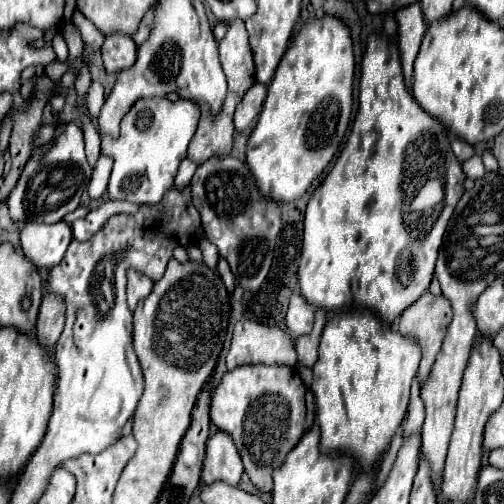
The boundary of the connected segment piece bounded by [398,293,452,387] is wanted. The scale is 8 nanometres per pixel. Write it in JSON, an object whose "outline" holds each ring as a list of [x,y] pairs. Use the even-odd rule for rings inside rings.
{"outline":[[[422,293],[400,315],[398,331],[406,337],[416,339],[418,345],[422,347],[422,361],[418,371],[420,387],[430,377],[450,317],[452,317],[452,309],[448,299],[444,299],[444,295],[432,295],[432,293]]]}

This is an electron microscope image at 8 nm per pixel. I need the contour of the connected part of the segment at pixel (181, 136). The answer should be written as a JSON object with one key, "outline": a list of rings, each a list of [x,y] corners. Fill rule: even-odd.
{"outline":[[[168,97],[138,99],[120,123],[118,137],[102,137],[102,155],[112,157],[112,177],[108,185],[110,199],[138,205],[156,205],[174,185],[180,163],[186,159],[188,143],[196,133],[200,107],[188,99],[170,101]]]}

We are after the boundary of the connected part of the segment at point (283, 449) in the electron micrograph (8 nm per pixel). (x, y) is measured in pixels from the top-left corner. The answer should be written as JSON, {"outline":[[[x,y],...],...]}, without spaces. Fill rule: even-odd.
{"outline":[[[240,365],[224,373],[210,399],[210,419],[228,431],[244,459],[244,471],[260,491],[272,491],[272,471],[314,423],[314,395],[288,365]]]}

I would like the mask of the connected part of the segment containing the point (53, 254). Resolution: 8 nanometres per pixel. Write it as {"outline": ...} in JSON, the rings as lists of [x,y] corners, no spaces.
{"outline":[[[28,221],[20,233],[22,237],[22,251],[36,267],[50,269],[52,265],[60,263],[70,241],[72,229],[66,221],[58,221],[52,225]]]}

